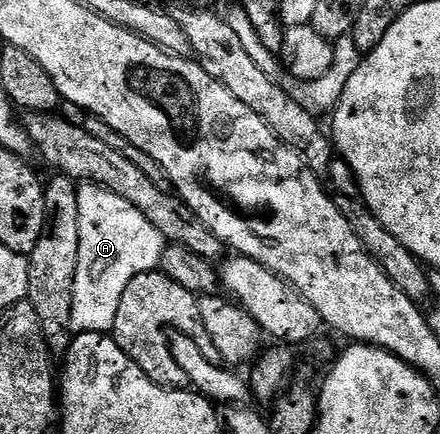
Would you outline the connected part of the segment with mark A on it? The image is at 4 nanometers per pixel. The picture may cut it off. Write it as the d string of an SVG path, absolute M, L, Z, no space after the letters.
M81 184L77 193L79 202L80 250L77 261L76 281L73 289L73 309L70 329L73 334L100 332L107 334L113 330L120 299L130 281L140 273L157 270L168 244L163 234L138 209L109 193L100 186Z

